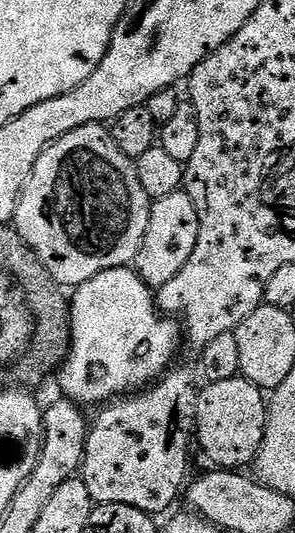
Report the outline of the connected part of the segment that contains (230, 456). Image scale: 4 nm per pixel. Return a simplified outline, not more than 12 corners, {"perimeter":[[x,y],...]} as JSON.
{"perimeter":[[236,378],[199,392],[197,444],[219,470],[254,465],[264,389]]}

